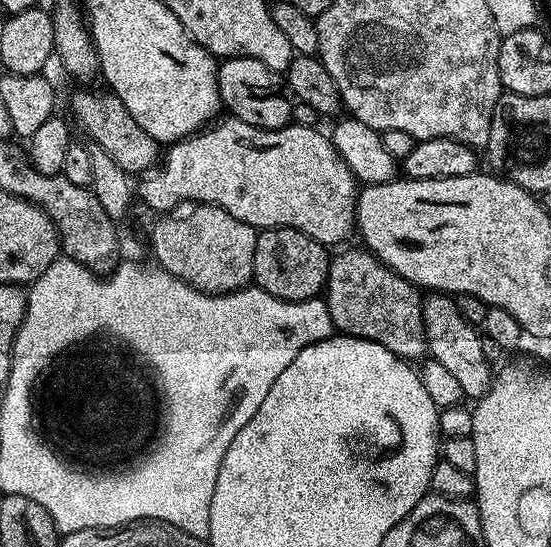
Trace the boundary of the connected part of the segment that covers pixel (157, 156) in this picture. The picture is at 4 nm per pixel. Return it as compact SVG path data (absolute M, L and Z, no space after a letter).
M87 92L77 93L71 100L71 112L75 115L76 122L88 132L86 135L90 140L97 142L97 146L101 146L105 150L105 154L109 154L109 158L113 158L113 162L117 162L117 166L121 166L121 170L125 170L129 174L150 173L161 160L160 141L145 134L145 130L141 130L141 126L137 126L137 122L129 114L129 110L125 110L121 98L117 98L113 94L106 95L90 96Z

